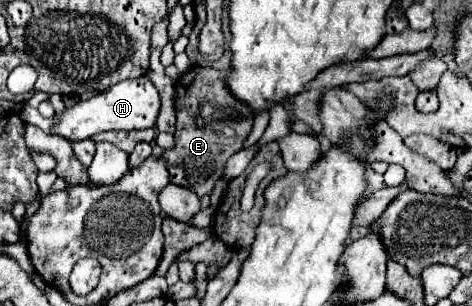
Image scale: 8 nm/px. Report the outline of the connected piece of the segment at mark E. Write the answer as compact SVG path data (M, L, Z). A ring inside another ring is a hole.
M195 65L187 73L183 73L175 83L173 107L177 115L177 123L175 123L177 145L175 149L165 151L167 169L171 175L171 183L191 189L199 197L211 195L215 183L223 175L223 167L227 159L239 149L243 149L243 141L249 135L251 123L255 119L245 105L239 105L239 101L231 97L223 81L225 75L227 75L225 71L215 71L211 67ZM209 101L211 101L211 109L209 109Z

